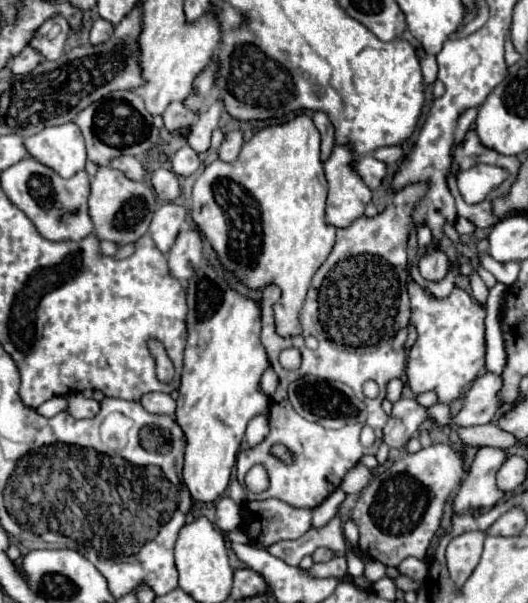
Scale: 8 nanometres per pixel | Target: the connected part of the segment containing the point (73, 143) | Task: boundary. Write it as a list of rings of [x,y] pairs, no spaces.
[[[74,122],[48,126],[26,138],[28,154],[50,166],[64,178],[74,176],[86,164],[86,146],[80,128]]]

